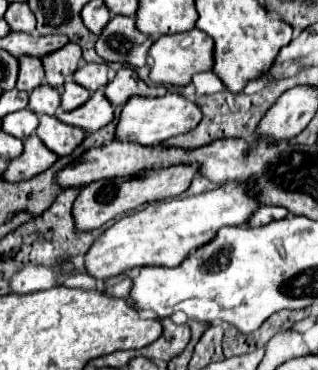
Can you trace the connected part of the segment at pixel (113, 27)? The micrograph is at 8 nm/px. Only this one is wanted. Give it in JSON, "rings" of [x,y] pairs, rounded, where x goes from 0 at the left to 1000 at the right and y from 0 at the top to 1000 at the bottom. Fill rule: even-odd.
{"rings":[[[358,43],[302,114],[302,146],[327,168],[396,168],[415,184],[459,178],[478,103],[447,92],[415,43]]]}

